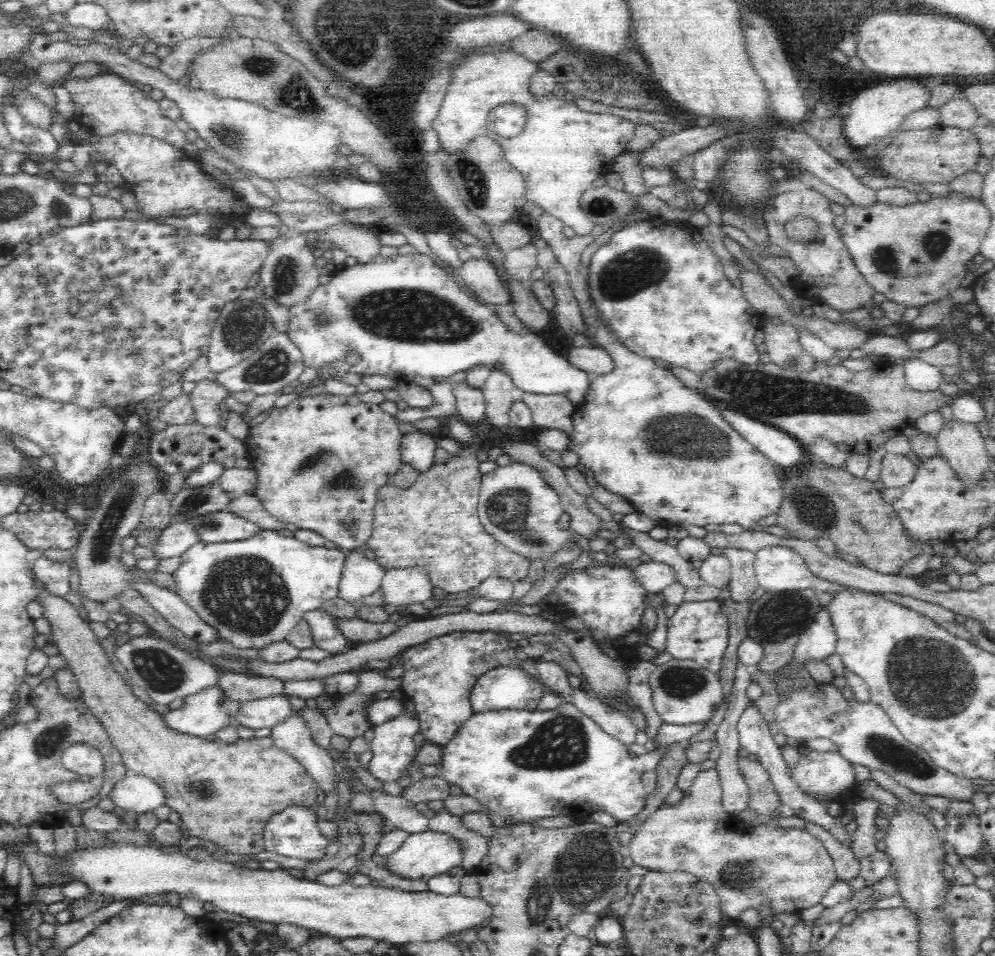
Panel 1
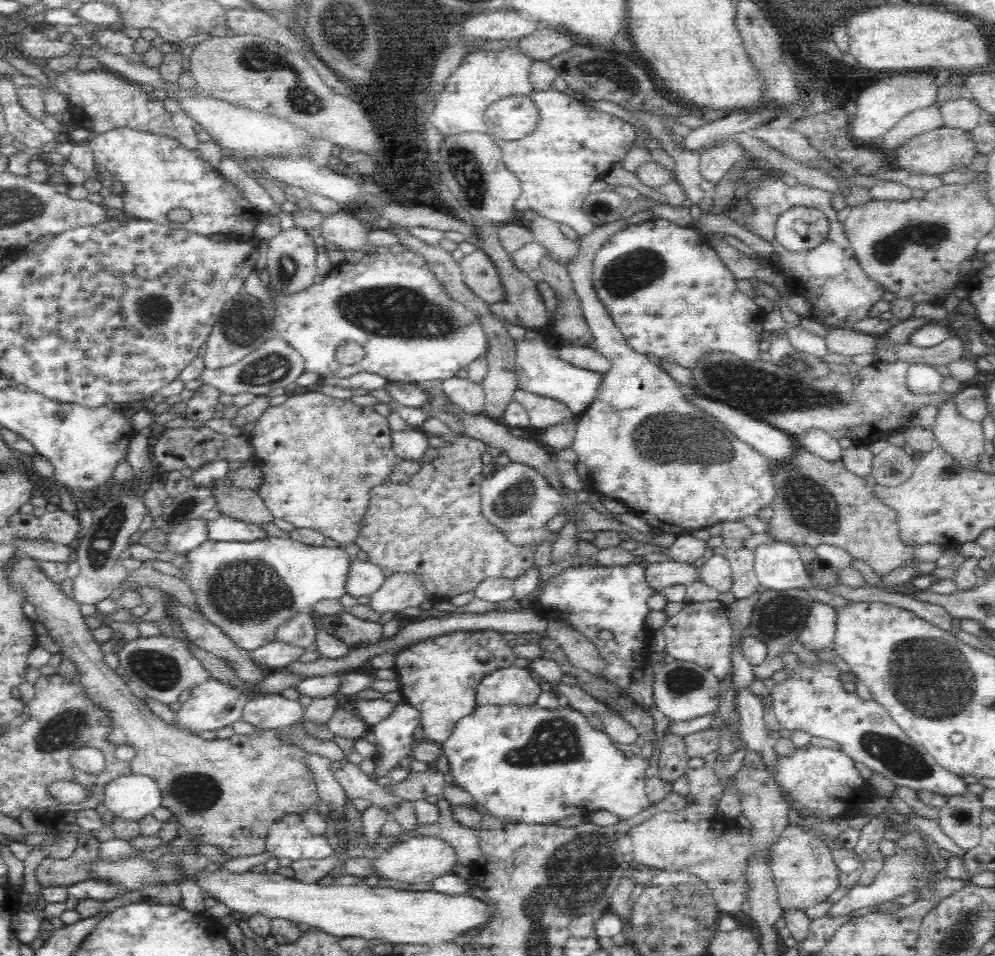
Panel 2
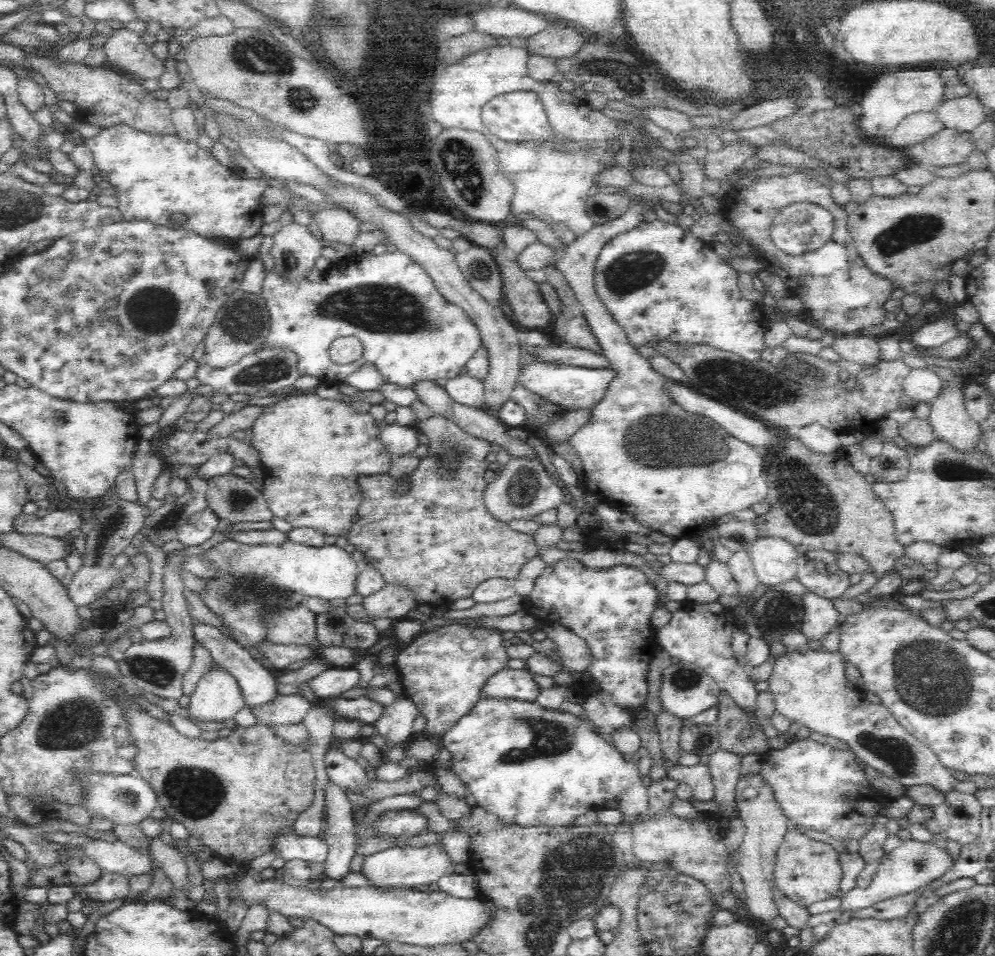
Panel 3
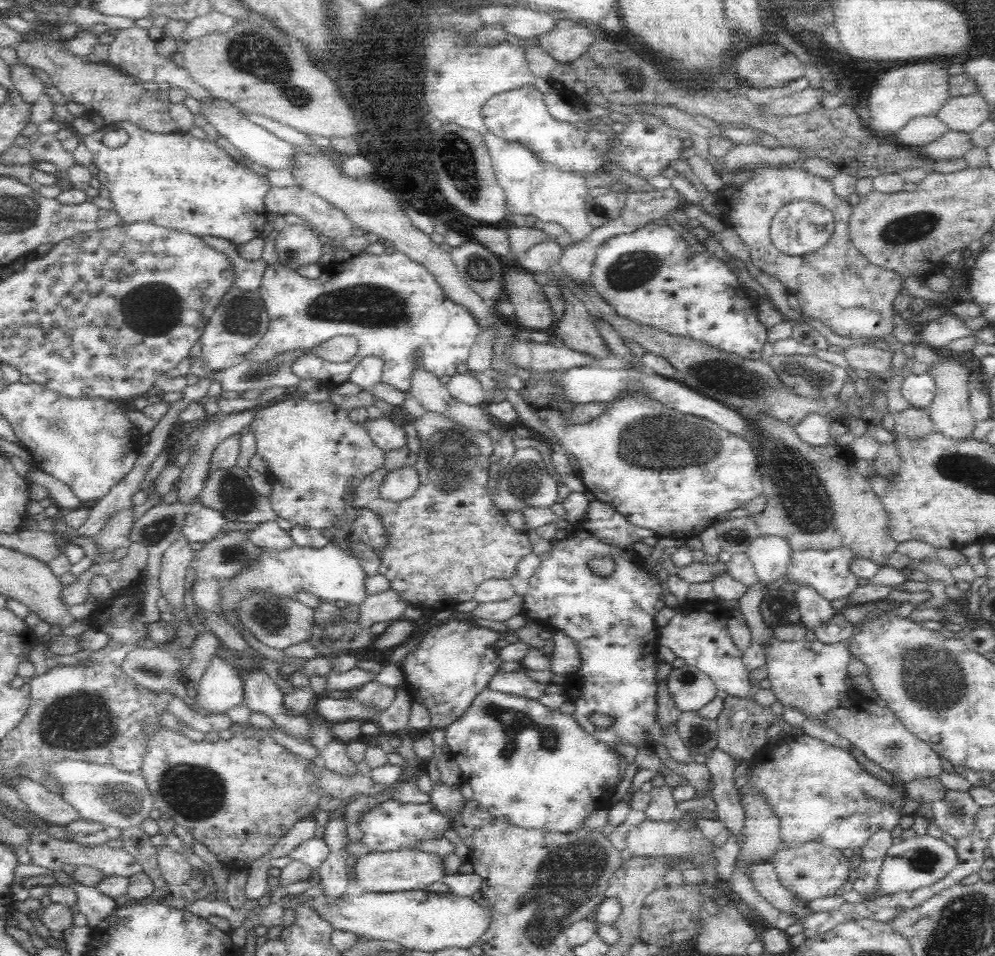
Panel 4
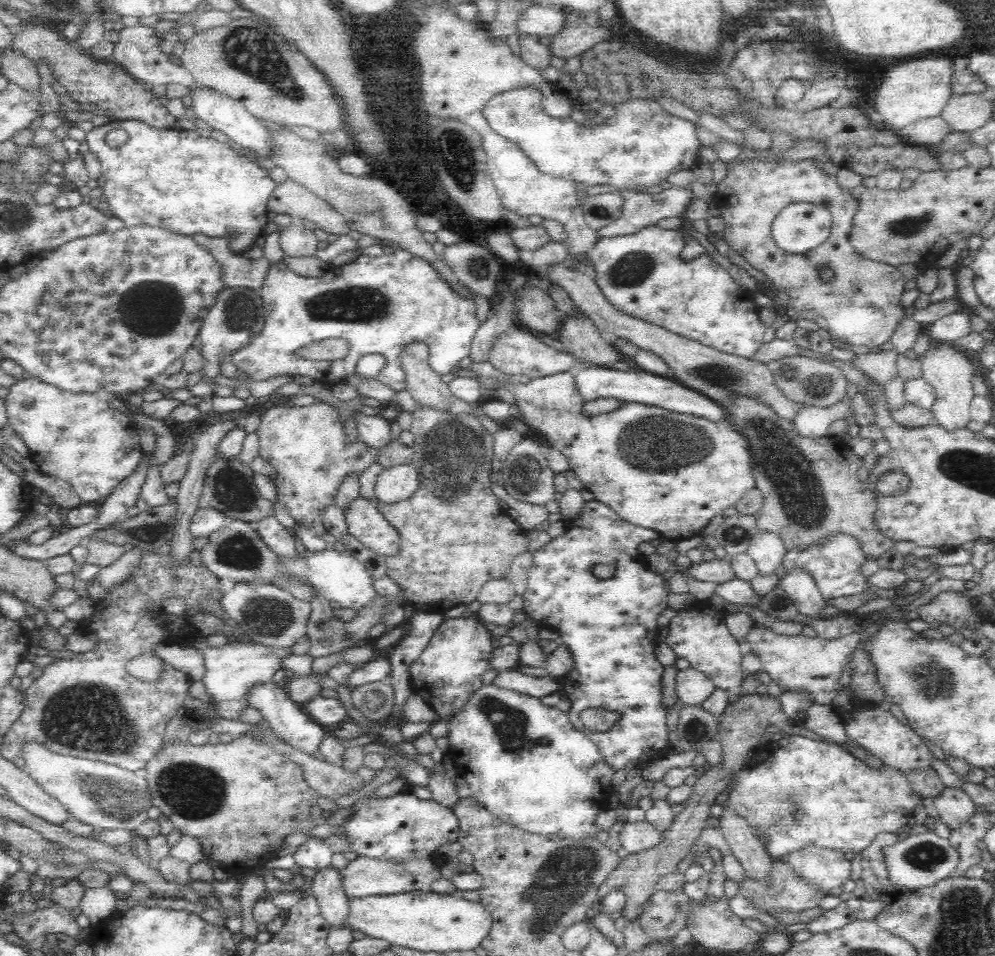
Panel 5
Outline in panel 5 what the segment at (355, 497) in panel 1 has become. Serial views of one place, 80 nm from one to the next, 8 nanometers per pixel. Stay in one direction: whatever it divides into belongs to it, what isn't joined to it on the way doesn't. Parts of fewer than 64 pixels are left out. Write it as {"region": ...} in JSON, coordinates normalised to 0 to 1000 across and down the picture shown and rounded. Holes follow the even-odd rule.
{"region":[[[320,421],[313,425],[304,425],[303,427],[284,427],[283,424],[277,424],[275,427],[268,428],[266,430],[267,431],[265,431],[265,434],[263,435],[263,442],[260,445],[257,452],[260,456],[260,477],[267,481],[267,483],[270,483],[275,492],[277,492],[277,495],[279,495],[279,502],[276,504],[279,517],[278,524],[287,529],[291,540],[294,540],[296,544],[303,544],[303,546],[314,546],[314,544],[320,545],[322,531],[326,531],[326,529],[330,529],[330,527],[334,527],[336,525],[338,514],[340,514],[344,502],[352,494],[362,496],[364,493],[368,492],[374,483],[379,483],[378,470],[368,465],[368,463],[362,461],[362,459],[358,459],[356,462],[348,461],[348,457],[346,457],[346,442],[344,444],[341,431],[334,424],[330,425],[330,423]]]}

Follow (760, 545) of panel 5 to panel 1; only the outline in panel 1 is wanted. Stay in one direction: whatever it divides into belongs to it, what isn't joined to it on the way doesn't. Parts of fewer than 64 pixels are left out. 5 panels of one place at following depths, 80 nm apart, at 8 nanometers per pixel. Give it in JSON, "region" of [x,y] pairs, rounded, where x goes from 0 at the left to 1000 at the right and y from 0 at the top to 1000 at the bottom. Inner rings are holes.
{"region":[[[789,570],[764,573],[757,593],[761,610],[772,620],[814,616],[837,622],[856,616],[816,600],[808,585]],[[870,619],[876,620],[876,622],[880,622],[880,624],[884,624],[886,627],[890,627],[894,630],[903,631],[905,634],[910,634],[915,638],[923,639],[926,644],[937,649],[942,655],[945,655],[947,658],[953,660],[955,663],[961,664],[965,667],[970,667],[972,671],[976,669],[977,673],[980,672],[977,668],[977,664],[971,660],[968,653],[961,652],[960,643],[955,640],[952,636],[947,636],[947,634],[943,634],[942,632],[937,632],[936,630],[931,630],[928,628],[923,628],[922,626],[917,626],[916,623],[907,623],[906,621],[898,621],[897,619]]]}

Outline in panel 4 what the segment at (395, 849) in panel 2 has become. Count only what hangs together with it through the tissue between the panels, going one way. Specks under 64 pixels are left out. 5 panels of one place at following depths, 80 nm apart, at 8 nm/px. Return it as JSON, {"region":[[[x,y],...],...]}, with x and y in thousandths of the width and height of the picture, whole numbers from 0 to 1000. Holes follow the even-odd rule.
{"region":[[[406,889],[406,891],[360,894],[356,904],[357,923],[352,925],[354,935],[386,935],[409,932],[428,932],[437,923],[444,922],[446,915],[445,896],[423,891]]]}

